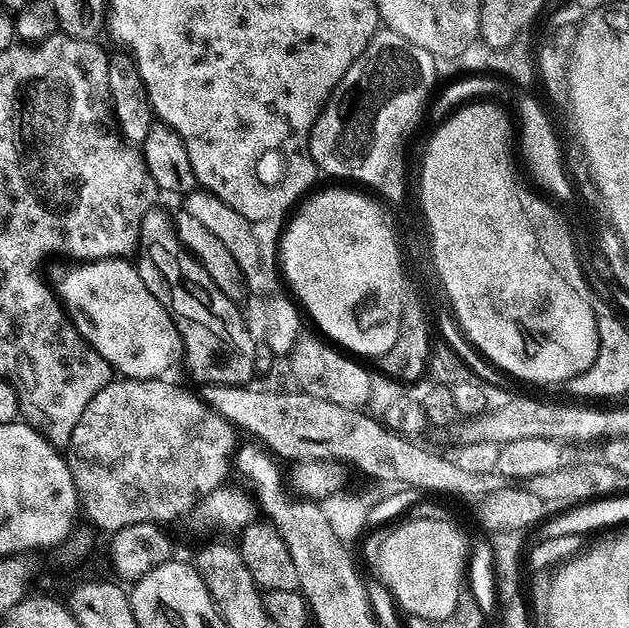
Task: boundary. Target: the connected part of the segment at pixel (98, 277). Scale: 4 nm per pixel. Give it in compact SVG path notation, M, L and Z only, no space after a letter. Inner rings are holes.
M106 257L104 261L89 261L72 264L72 269L64 275L57 285L57 293L61 304L75 330L83 340L96 349L112 370L120 378L133 380L149 380L162 378L166 369L181 357L181 342L179 332L171 321L171 315L166 307L145 287L144 274L131 266L132 262L120 257Z

